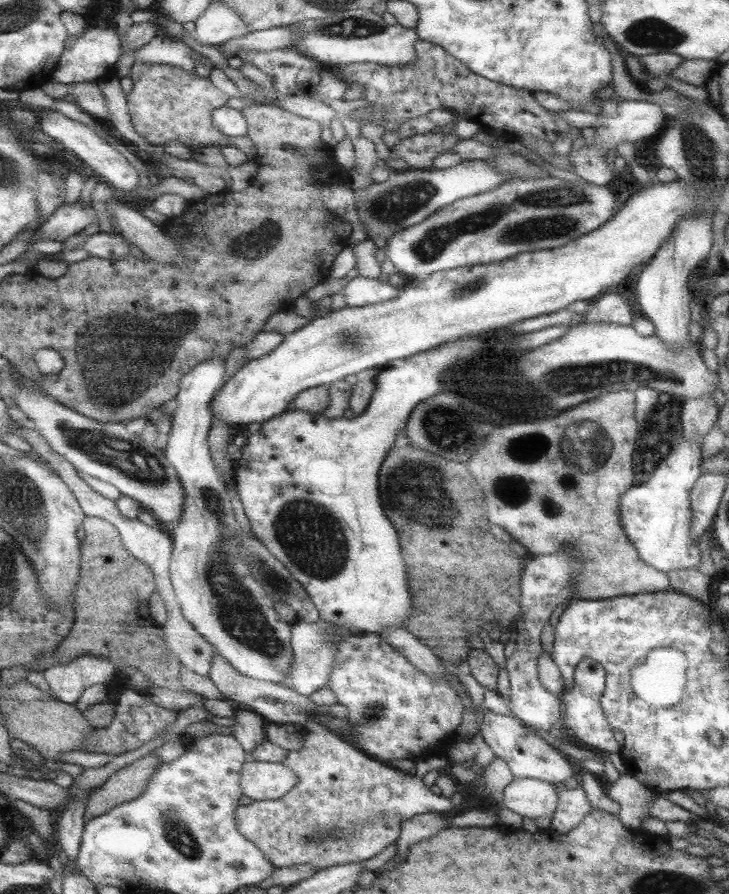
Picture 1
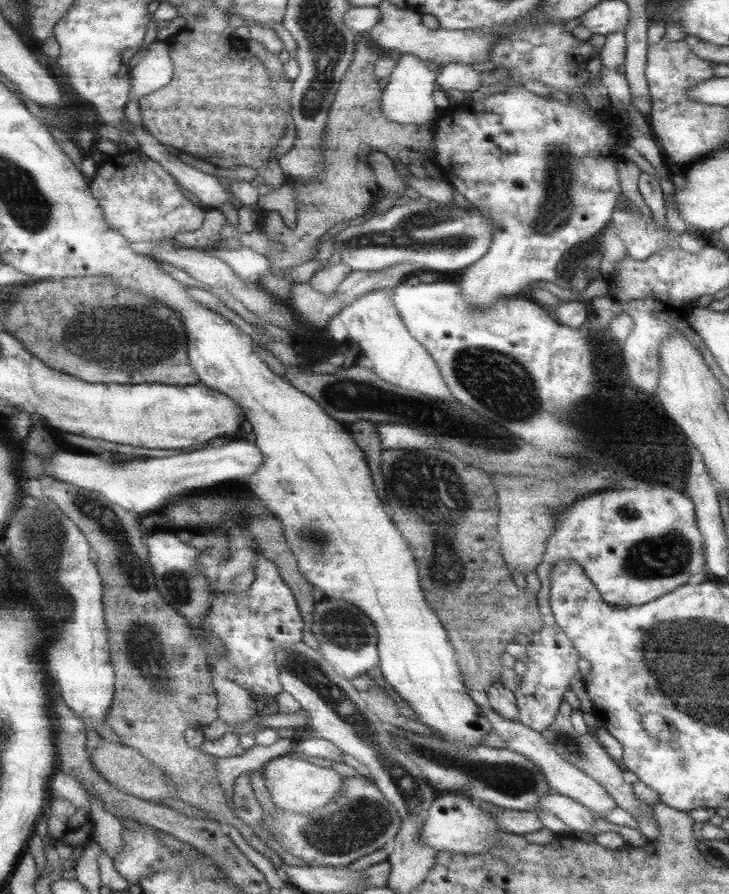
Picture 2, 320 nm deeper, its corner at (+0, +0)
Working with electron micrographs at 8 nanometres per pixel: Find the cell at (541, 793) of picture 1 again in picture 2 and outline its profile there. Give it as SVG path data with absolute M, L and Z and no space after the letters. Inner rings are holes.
M553 790L543 798L539 798L538 808L548 811L551 815L554 814L565 826L569 826L573 833L589 833L596 819L585 806Z

